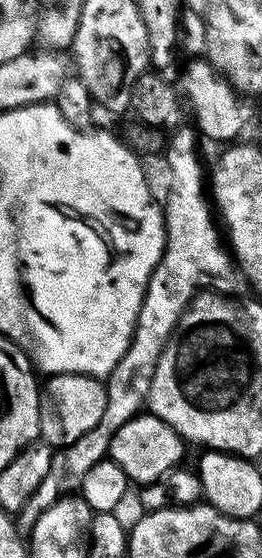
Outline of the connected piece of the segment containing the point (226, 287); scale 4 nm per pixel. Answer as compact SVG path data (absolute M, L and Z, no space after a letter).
M180 187L177 191L170 191L167 194L166 201L164 197L166 245L162 248L162 258L158 261L158 265L150 272L150 281L146 284L146 294L138 311L138 320L134 324L134 334L130 338L130 346L124 351L113 371L105 378L106 406L104 407L104 415L100 415L100 423L96 423L96 427L92 427L92 431L80 435L80 439L76 439L76 443L63 445L54 453L52 463L48 467L48 475L44 475L40 487L36 487L36 491L32 491L28 503L24 503L24 507L16 515L16 525L19 530L33 529L36 519L40 519L40 515L44 515L44 511L48 511L48 507L52 507L52 503L81 490L84 475L88 475L88 471L92 471L92 467L96 467L96 463L100 463L109 454L112 435L116 431L120 431L120 427L124 427L124 423L128 419L137 417L139 413L143 412L150 395L150 384L158 356L162 353L162 348L166 345L166 340L170 337L170 332L173 331L178 318L182 316L182 312L186 310L186 306L190 304L195 295L199 291L213 291L227 295L238 295L243 292L241 290L242 285L244 289L242 271L238 268L229 248L224 244L224 237L216 224L216 217L212 212L207 190L203 187Z

